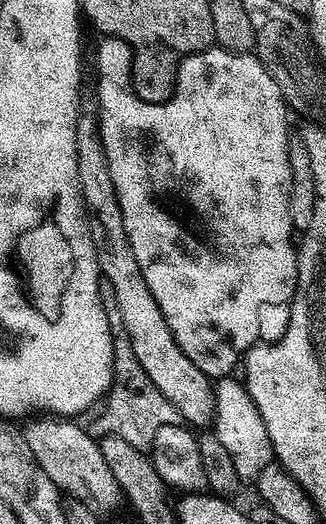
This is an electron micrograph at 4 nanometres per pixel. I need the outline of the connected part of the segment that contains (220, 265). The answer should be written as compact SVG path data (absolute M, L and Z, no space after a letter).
M109 39L98 40L99 48L95 51L95 75L99 78L99 107L97 122L98 137L105 151L105 161L109 169L109 177L113 177L113 189L117 189L117 201L121 205L121 217L125 221L125 233L129 237L129 245L133 245L133 257L137 257L137 265L141 265L141 277L145 277L145 285L149 285L149 293L153 293L157 305L161 305L161 313L165 313L165 325L173 333L177 345L208 377L227 377L235 366L252 347L260 342L259 314L266 303L290 304L295 295L297 285L297 243L291 240L293 228L289 215L289 193L291 192L291 170L289 169L289 134L287 135L287 115L289 108L283 99L281 89L277 89L277 81L269 77L269 73L251 53L236 53L222 49L202 51L190 55L179 65L179 76L175 78L175 96L168 103L146 103L135 96L131 88L131 50L125 41Z

